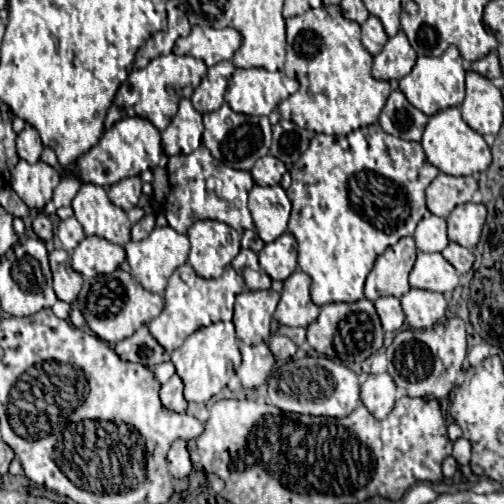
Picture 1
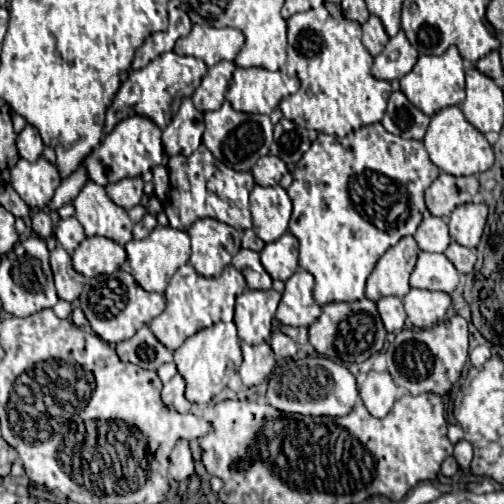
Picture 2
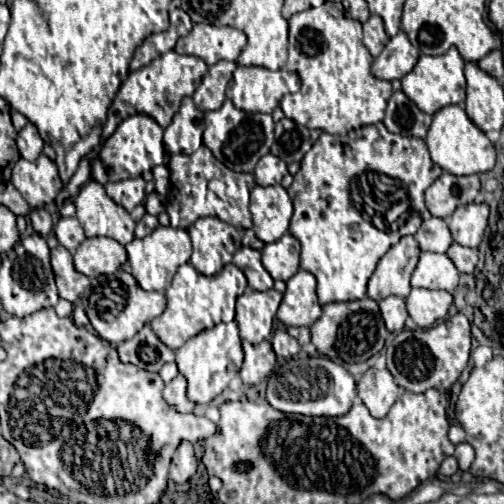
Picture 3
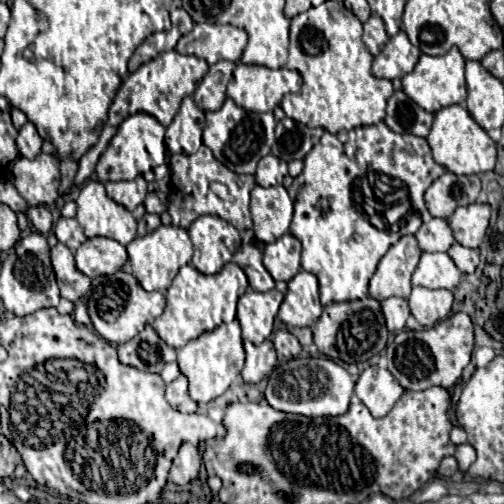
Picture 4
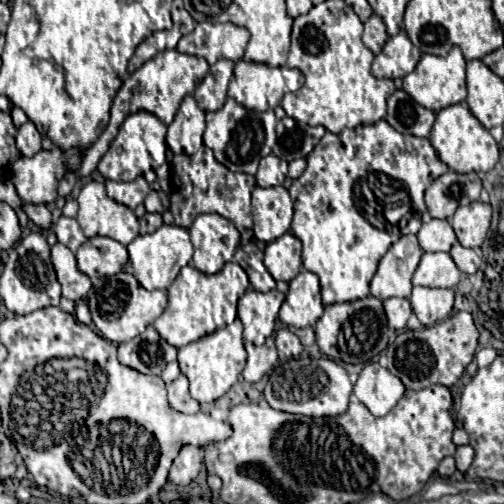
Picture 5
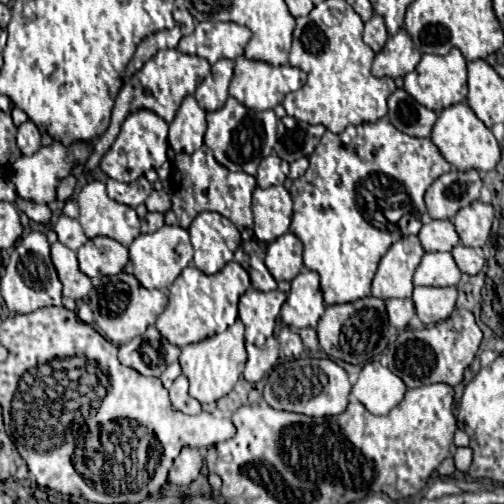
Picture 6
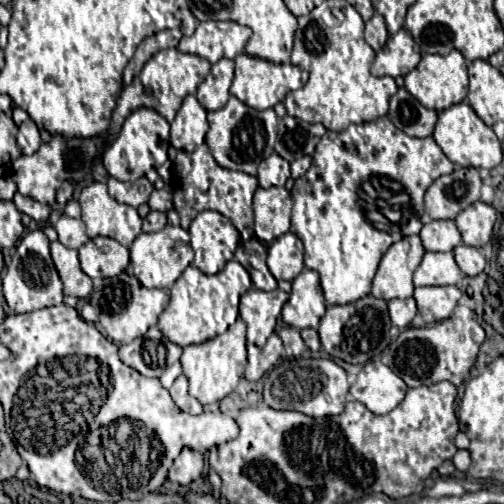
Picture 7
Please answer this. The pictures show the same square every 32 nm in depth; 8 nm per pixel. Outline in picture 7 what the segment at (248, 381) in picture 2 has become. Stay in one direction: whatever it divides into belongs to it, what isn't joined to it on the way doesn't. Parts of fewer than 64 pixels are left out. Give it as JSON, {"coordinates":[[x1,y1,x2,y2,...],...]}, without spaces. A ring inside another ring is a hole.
{"coordinates":[[248,326,246,330,246,346,248,343,248,366,246,366,246,378,248,380,260,380,266,372,271,371,279,362,284,350,282,340,274,333,264,347,258,348,256,344,248,342]]}

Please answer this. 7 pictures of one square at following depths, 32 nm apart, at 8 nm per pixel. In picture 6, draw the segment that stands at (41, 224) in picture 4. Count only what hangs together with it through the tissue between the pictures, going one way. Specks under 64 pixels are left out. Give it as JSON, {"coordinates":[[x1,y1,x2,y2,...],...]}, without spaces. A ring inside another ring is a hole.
{"coordinates":[[20,196,16,198,16,208,22,210,30,220,34,220,38,224,48,224,50,216,52,216,52,212,50,212,50,208,46,204,36,204,36,202,24,200]]}

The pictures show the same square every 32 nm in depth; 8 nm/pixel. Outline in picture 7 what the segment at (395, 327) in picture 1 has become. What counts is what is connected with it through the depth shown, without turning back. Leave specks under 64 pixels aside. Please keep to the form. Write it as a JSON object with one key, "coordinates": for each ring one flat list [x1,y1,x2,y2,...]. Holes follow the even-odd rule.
{"coordinates":[[414,298,390,300,390,302,388,302,388,310,390,310,392,324,398,326,398,328,408,328,410,322,412,322,412,318,414,318,416,312,418,312]]}

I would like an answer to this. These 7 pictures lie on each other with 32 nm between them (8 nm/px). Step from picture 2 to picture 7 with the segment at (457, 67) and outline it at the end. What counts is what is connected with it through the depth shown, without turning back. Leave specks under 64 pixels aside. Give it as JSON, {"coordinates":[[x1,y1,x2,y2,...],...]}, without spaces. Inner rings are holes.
{"coordinates":[[452,50,446,56,440,54,424,54,420,64,406,74,406,90,426,108,442,112,458,102,462,102,468,94,468,72,466,72,466,58,458,52]]}

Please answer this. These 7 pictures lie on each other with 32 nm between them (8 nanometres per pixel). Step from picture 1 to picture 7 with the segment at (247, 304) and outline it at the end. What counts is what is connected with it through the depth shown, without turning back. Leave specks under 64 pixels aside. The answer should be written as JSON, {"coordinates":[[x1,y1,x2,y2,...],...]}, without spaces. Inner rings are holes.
{"coordinates":[[250,288,240,296,240,318,248,326,248,342,262,348,276,328,276,320,286,304,288,294,282,290,258,290]]}

